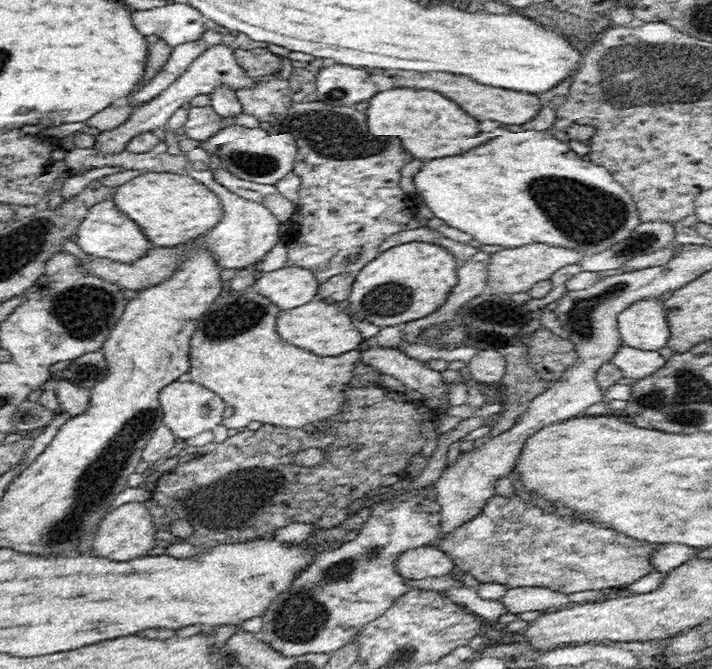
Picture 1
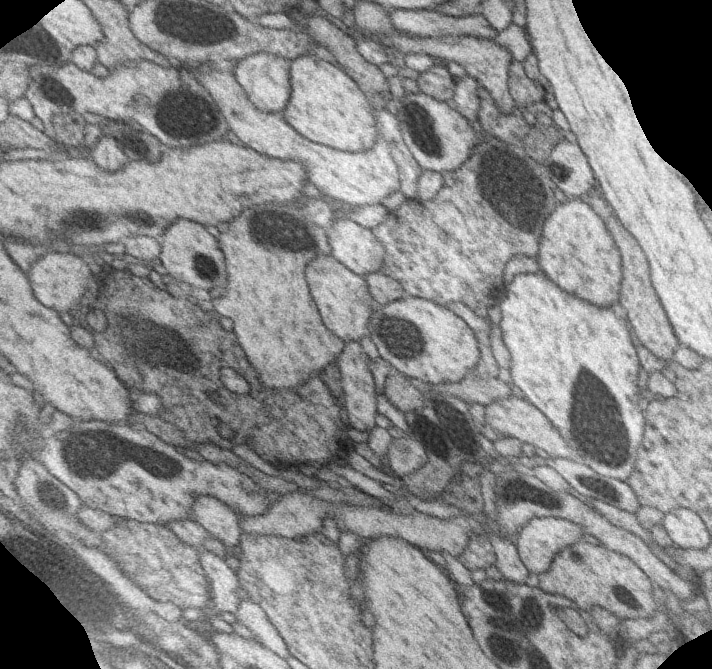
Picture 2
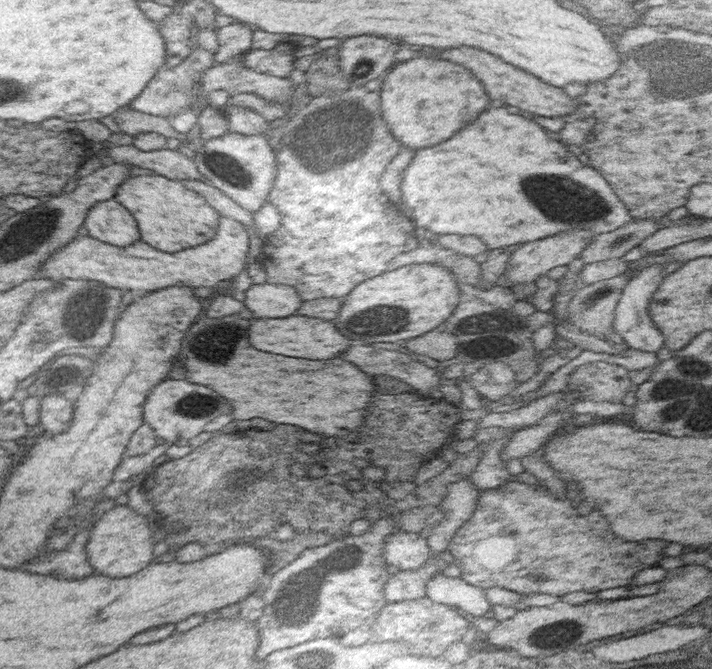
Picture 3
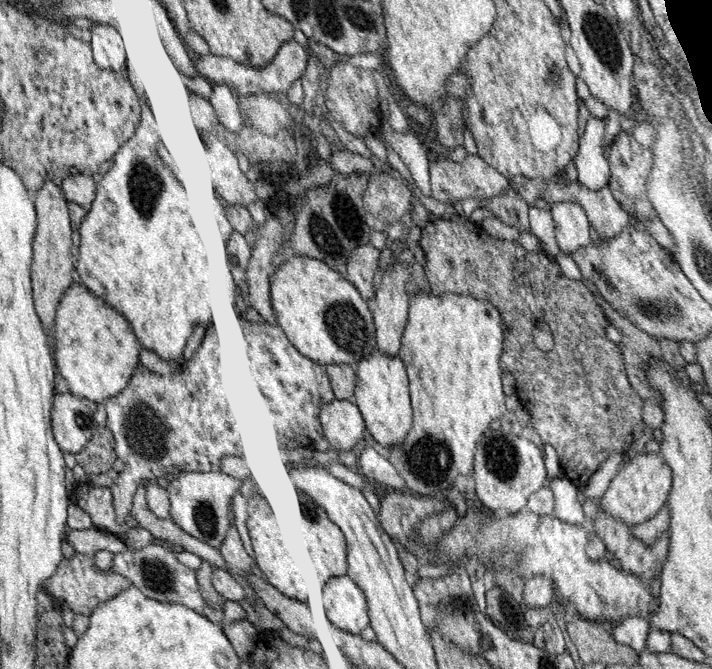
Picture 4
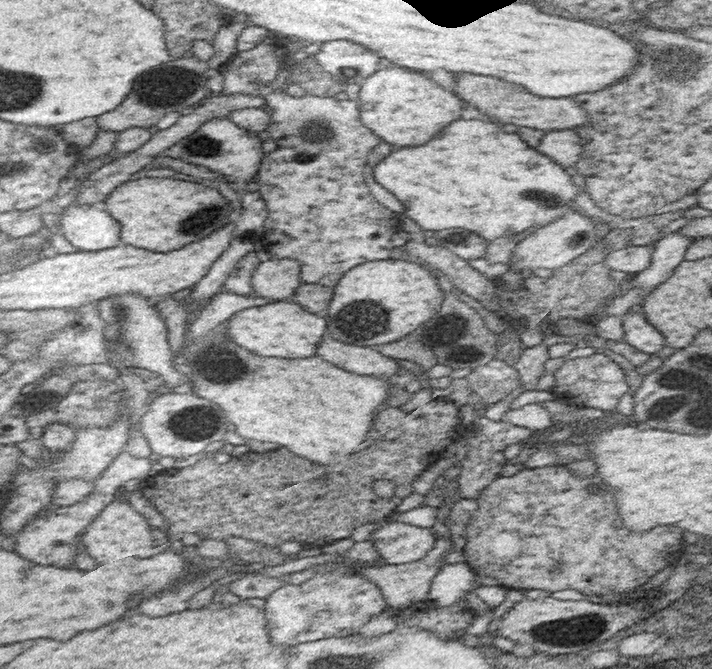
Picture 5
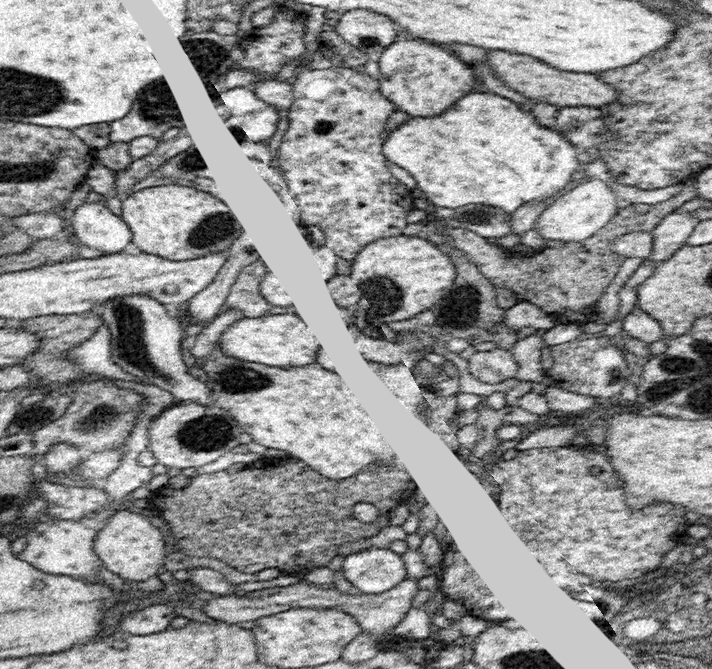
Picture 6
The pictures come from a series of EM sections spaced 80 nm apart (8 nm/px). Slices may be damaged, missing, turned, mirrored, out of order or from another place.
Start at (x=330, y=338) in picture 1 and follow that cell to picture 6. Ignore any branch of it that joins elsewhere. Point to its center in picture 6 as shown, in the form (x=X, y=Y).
(x=286, y=340)

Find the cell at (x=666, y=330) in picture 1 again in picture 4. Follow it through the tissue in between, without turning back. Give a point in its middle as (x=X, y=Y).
(x=278, y=75)

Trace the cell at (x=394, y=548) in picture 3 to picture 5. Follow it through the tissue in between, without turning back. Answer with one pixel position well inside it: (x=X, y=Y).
(x=399, y=543)

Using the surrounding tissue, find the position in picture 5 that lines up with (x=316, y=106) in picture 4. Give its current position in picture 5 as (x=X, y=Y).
(x=596, y=345)

